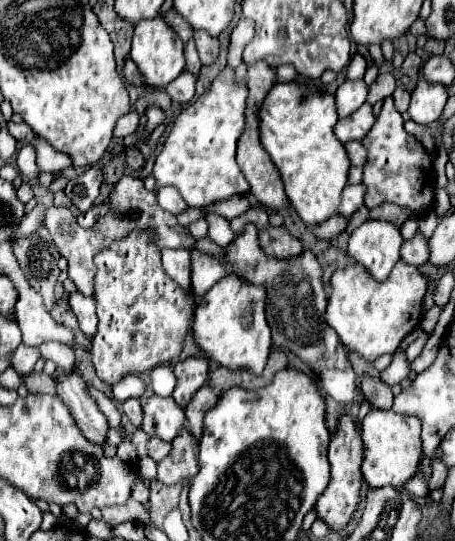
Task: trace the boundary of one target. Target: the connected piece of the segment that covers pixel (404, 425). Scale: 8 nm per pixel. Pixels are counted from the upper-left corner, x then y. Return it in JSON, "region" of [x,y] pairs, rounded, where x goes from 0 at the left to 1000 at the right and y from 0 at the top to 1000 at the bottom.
{"region":[[[815,756],[807,763],[807,771],[793,778],[793,804],[802,819],[802,845],[798,845],[793,871],[815,904],[833,904],[851,896],[877,904],[916,878],[921,852],[930,845],[921,800],[925,800],[921,771],[877,767],[837,756]]]}

